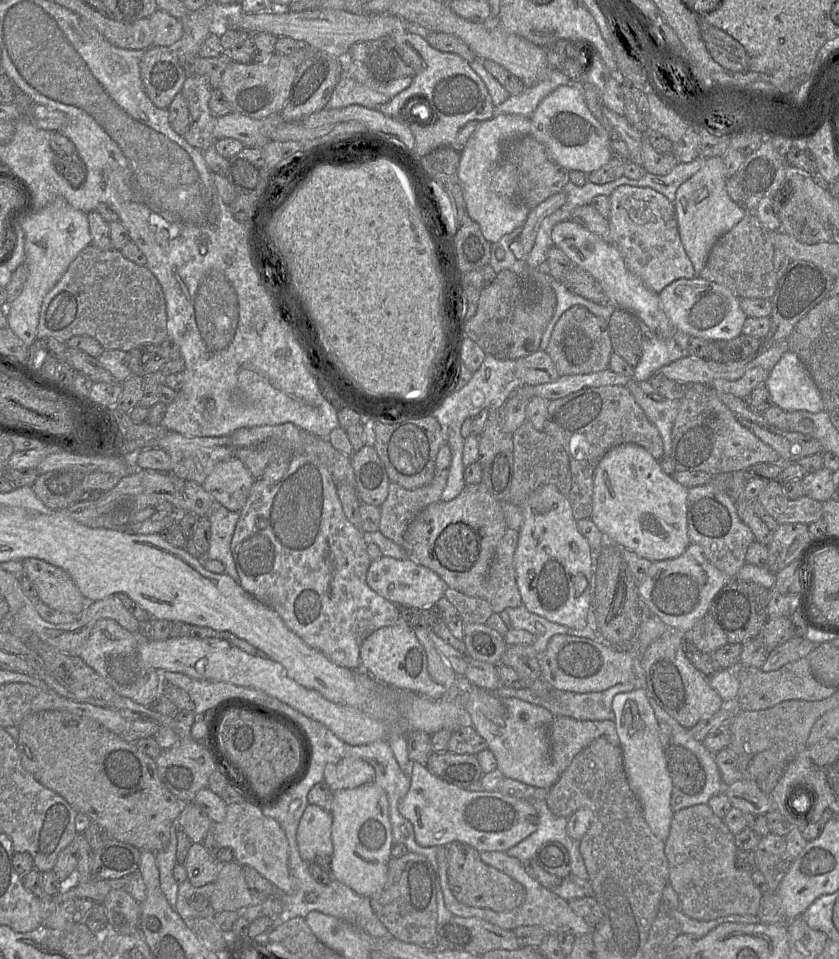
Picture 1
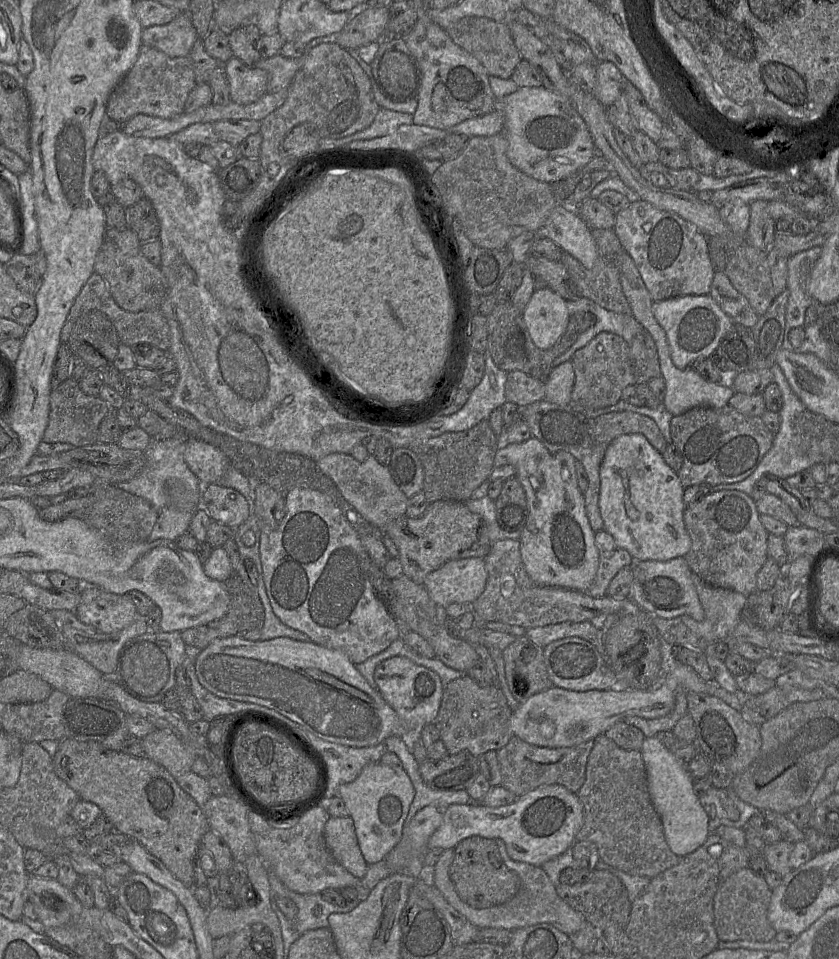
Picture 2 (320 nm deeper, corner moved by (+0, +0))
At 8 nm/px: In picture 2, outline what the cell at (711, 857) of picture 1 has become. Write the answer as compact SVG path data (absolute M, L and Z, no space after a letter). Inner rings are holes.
M744 867L720 883L714 896L714 927L720 941L750 940L768 942L776 937L777 931L768 921L767 912L772 890L764 876Z

